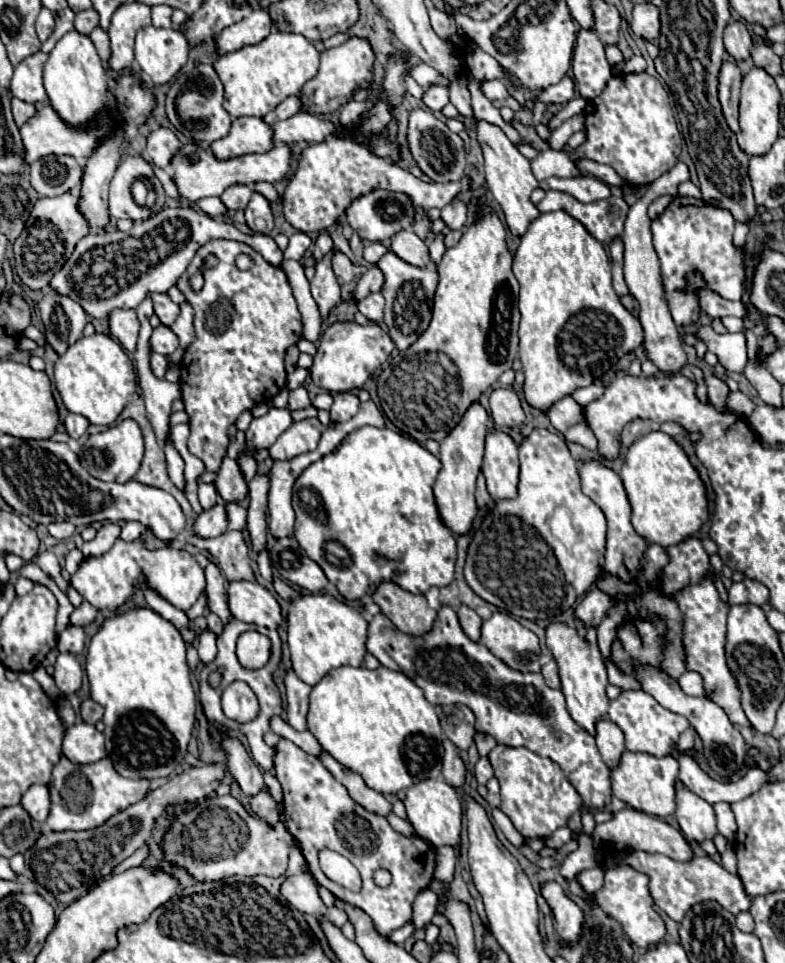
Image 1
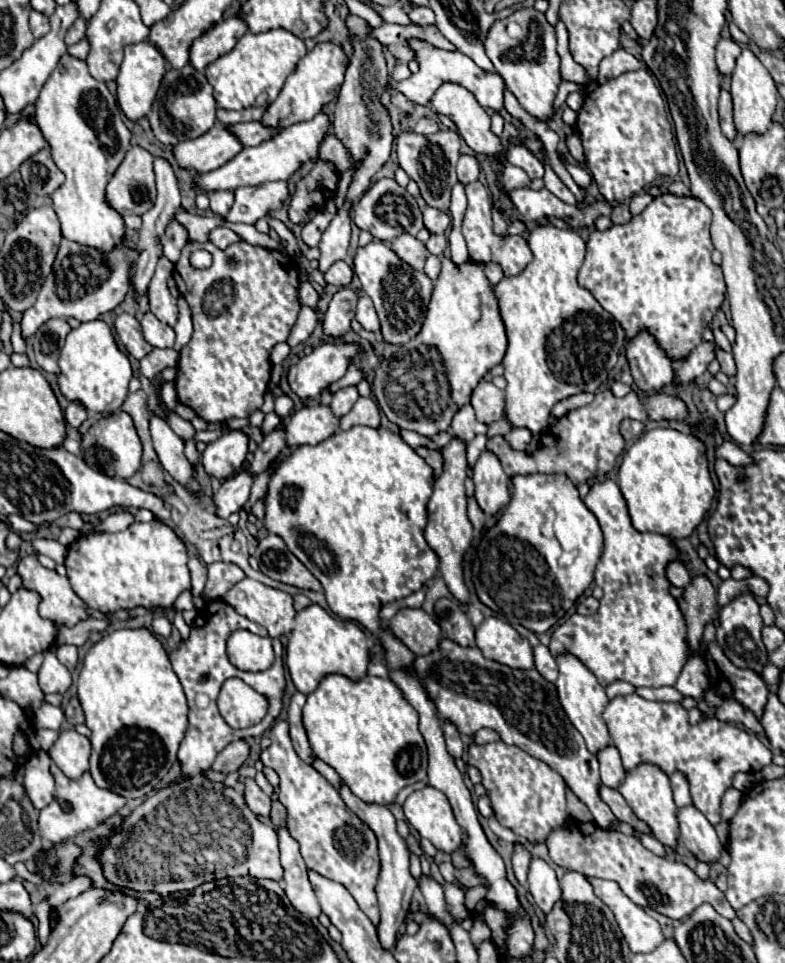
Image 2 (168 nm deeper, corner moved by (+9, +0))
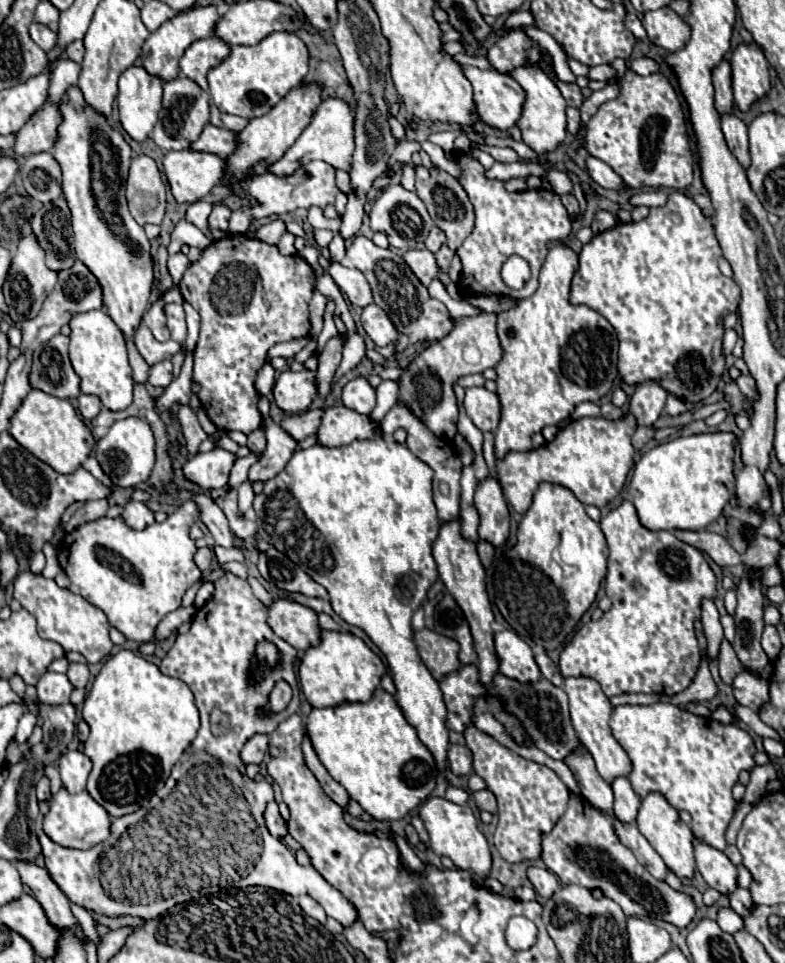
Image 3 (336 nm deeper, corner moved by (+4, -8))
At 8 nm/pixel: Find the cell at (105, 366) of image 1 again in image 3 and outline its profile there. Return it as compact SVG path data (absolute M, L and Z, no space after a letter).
M102 311L76 313L70 319L70 361L74 371L80 375L82 393L98 395L104 409L120 411L132 403L132 369L128 365L128 353L124 337L114 321Z

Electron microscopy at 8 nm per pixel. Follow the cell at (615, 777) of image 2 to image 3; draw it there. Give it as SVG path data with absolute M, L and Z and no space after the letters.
M618 777L612 783L614 791L614 815L622 823L634 823L634 817L638 815L640 797L634 793L630 781L626 777Z

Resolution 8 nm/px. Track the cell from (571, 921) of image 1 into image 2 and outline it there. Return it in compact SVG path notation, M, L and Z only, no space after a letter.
M539 857L531 861L529 875L527 875L527 887L529 893L533 895L537 907L547 915L549 909L561 899L561 887L555 877L555 871Z

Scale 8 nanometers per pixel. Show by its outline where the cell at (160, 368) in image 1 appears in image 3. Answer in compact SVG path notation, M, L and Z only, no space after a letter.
M168 359L150 367L150 379L148 379L148 383L152 383L154 387L168 387L172 379L174 379L174 375L172 375L172 363Z

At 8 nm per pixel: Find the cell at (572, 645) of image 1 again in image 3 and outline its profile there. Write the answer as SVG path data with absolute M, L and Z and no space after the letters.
M568 677L568 679L564 679L564 691L570 699L570 719L576 729L576 735L588 747L588 751L594 755L596 769L602 775L602 779L606 783L612 783L616 777L628 777L632 763L630 763L626 751L620 747L620 743L614 739L614 735L610 731L608 721L612 715L612 705L610 705L608 697L602 693L600 685L594 679Z

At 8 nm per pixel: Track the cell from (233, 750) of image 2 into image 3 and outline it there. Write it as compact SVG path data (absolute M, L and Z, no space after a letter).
M256 733L256 735L250 737L248 743L244 745L244 749L242 749L242 759L244 759L246 765L250 765L250 763L262 763L266 751L268 751L268 735Z

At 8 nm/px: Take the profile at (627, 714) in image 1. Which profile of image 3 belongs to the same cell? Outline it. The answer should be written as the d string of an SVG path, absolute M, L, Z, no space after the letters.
M654 703L654 705L618 705L614 707L610 729L614 739L622 745L632 761L632 773L628 775L632 789L638 797L646 797L648 793L656 791L666 797L666 801L676 811L688 811L692 815L690 829L696 839L702 843L724 851L724 831L734 815L734 801L732 801L732 787L738 781L740 771L750 771L754 767L754 741L752 737L742 731L738 725L722 725L712 719L704 719L698 715L690 715L690 711L682 711L678 705L672 703Z

